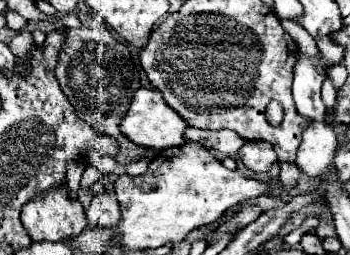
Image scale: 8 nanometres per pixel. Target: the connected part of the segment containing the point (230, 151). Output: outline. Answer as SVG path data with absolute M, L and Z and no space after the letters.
M187 127L183 131L183 139L199 143L199 145L205 145L207 149L215 149L215 151L219 151L223 155L229 155L229 157L235 157L235 153L241 149L241 145L245 145L243 139L235 137L235 133L227 131L227 129L221 129L221 131L199 131L199 129Z

